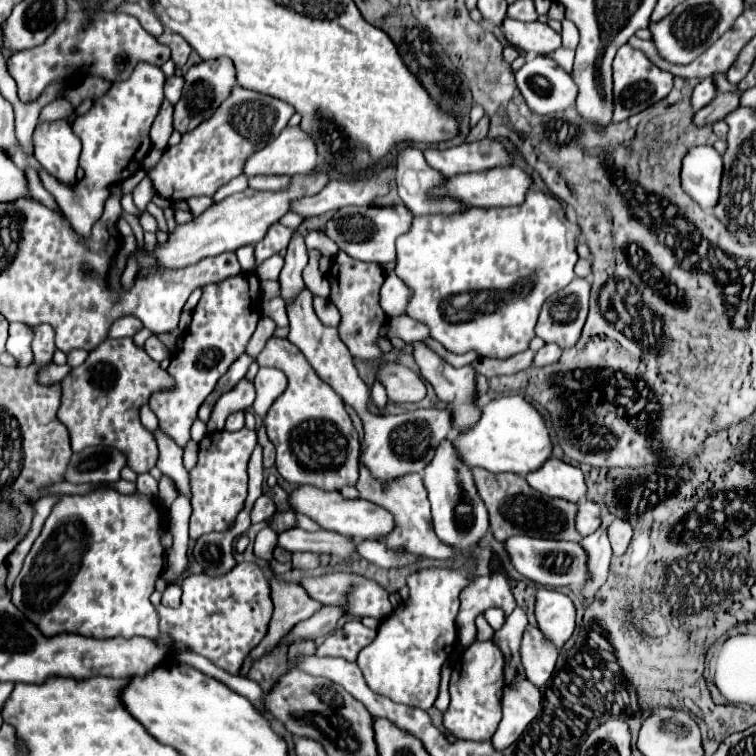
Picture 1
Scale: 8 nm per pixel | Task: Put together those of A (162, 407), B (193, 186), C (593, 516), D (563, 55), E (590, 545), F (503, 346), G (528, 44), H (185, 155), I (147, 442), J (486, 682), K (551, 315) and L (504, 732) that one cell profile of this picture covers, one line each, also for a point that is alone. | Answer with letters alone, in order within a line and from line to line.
A
B H
C
D
E
F
G
I
J
K
L

